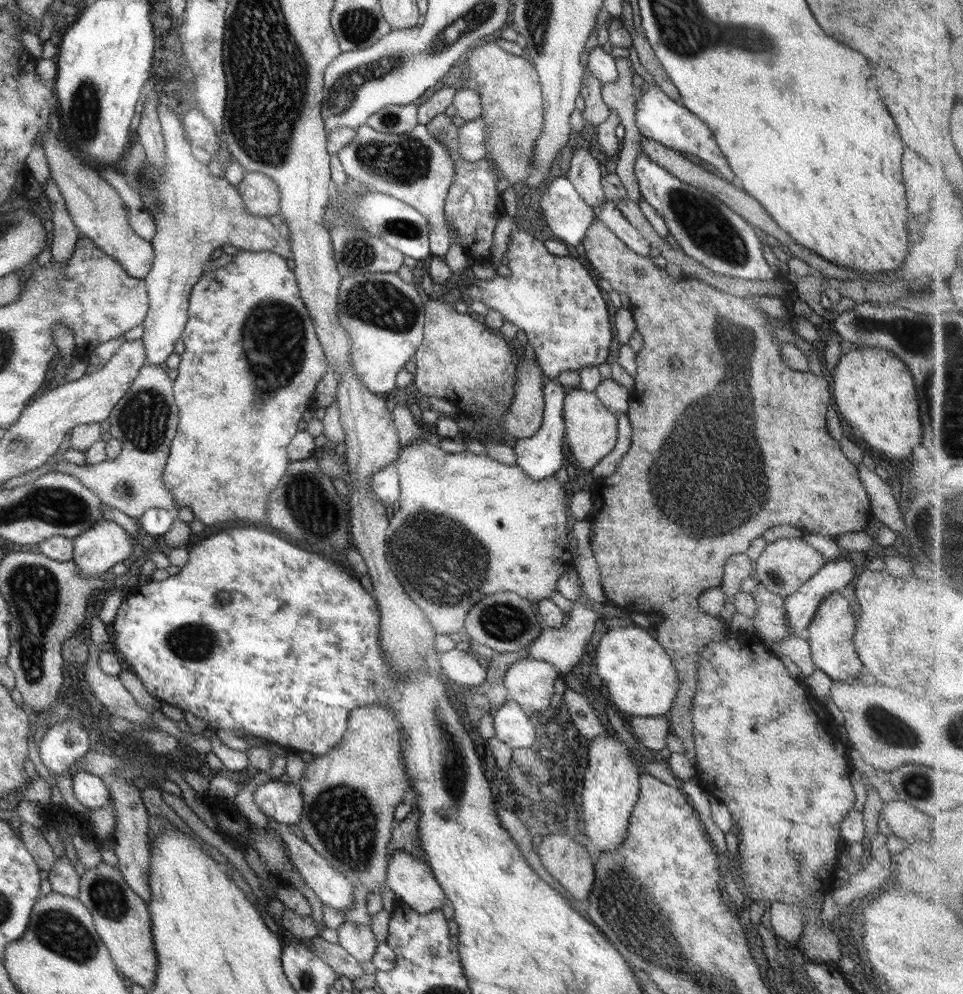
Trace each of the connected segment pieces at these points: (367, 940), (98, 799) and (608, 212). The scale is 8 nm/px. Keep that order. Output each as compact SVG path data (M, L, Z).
M344 921L337 930L339 945L348 951L358 962L372 960L378 941L370 924Z
M78 771L73 776L73 790L78 802L88 809L105 807L112 802L106 778Z
M605 200L595 206L596 218L605 224L630 250L640 256L649 256L651 244L634 228L634 225L618 210L616 204Z

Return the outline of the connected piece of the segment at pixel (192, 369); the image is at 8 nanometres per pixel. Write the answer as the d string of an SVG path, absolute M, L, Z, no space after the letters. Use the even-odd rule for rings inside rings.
M240 249L234 255L234 260L214 271L204 271L200 280L193 286L189 296L188 320L182 335L185 342L185 351L181 355L178 378L173 382L173 396L176 406L179 408L179 424L176 437L173 439L170 454L167 458L165 469L163 470L163 485L170 491L174 498L176 509L188 507L194 513L194 518L198 518L204 526L220 524L220 522L232 522L232 520L248 520L250 523L266 522L268 516L268 497L272 488L276 488L282 477L286 474L289 464L293 462L288 456L289 442L298 433L298 424L303 420L302 414L308 412L312 404L312 395L316 393L316 385L324 379L324 374L328 371L329 361L326 359L323 346L318 342L313 320L310 318L295 277L295 272L290 270L286 259L279 254L270 251L246 251ZM212 282L216 282L220 288L212 290ZM256 352L266 354L272 358L270 364L256 364Z

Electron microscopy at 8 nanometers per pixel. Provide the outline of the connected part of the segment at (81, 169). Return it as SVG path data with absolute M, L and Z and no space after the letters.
M52 129L47 130L39 138L44 148L44 156L48 159L50 165L51 177L60 187L60 192L64 197L69 215L72 217L74 224L79 228L81 236L88 237L102 252L109 254L117 260L122 268L131 276L137 279L145 279L148 273L153 269L155 254L151 242L140 238L134 229L130 226L125 202L120 195L114 190L106 180L97 174L92 167L88 168L88 160L81 158L66 144L62 142Z

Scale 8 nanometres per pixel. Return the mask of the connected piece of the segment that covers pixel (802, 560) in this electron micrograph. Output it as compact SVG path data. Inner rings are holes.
M780 538L767 543L764 552L754 561L754 577L770 592L781 597L794 594L825 565L828 559L808 545L803 538Z

